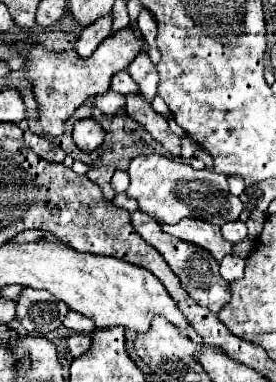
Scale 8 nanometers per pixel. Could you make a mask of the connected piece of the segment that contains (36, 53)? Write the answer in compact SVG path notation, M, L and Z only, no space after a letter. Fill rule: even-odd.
M126 27L114 37L106 37L100 47L88 57L80 59L74 51L64 51L64 53L52 53L40 45L26 49L22 47L22 55L28 57L24 65L24 73L34 85L34 97L40 105L40 125L44 129L46 139L58 139L64 133L64 121L82 105L88 101L88 97L102 95L110 89L110 77L114 73L120 73L128 69L130 61L134 61L134 55L142 51L144 37L138 29Z

